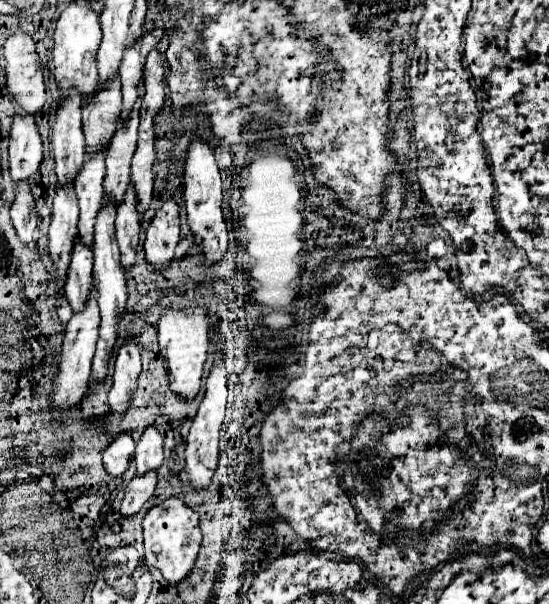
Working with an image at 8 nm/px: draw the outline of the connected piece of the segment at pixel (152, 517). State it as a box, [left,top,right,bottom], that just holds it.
[142,497,202,585]

